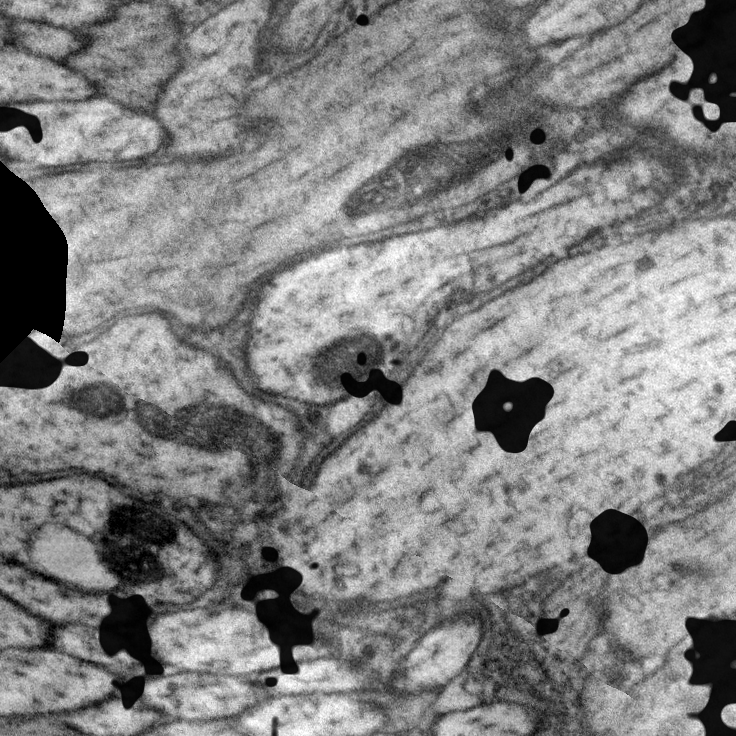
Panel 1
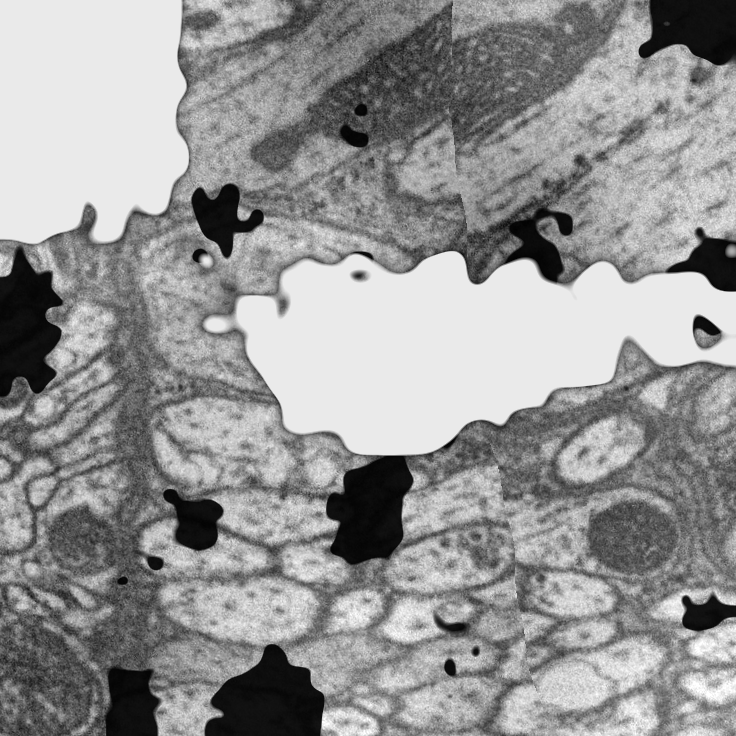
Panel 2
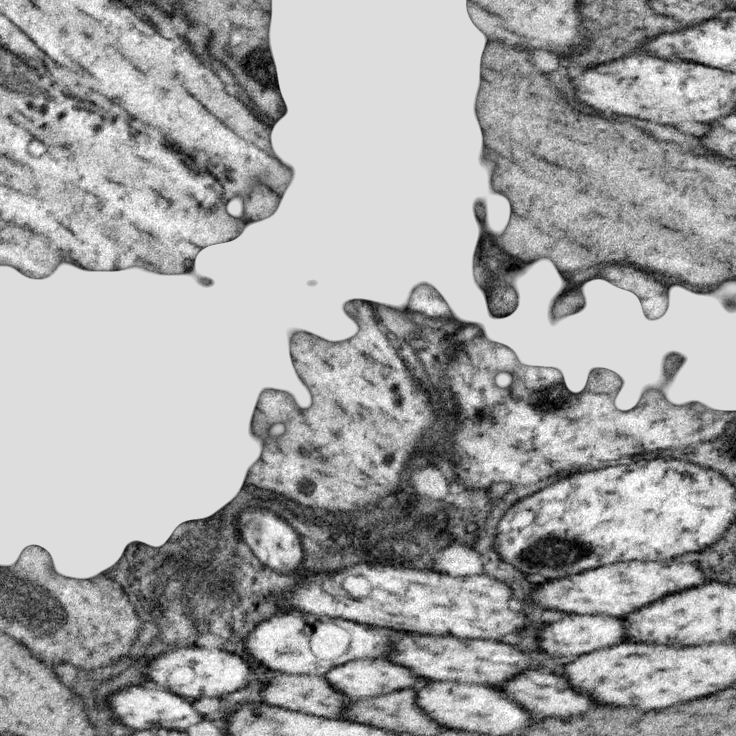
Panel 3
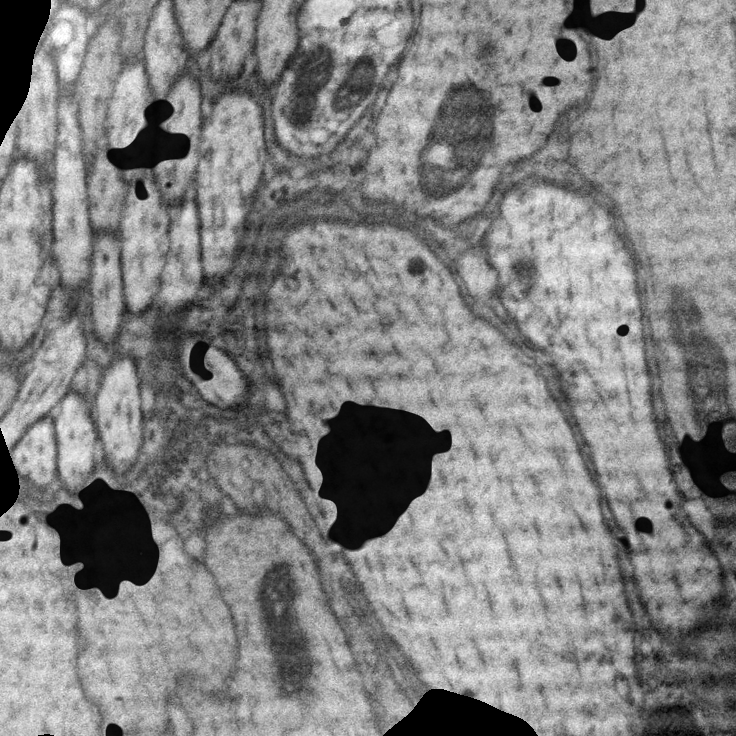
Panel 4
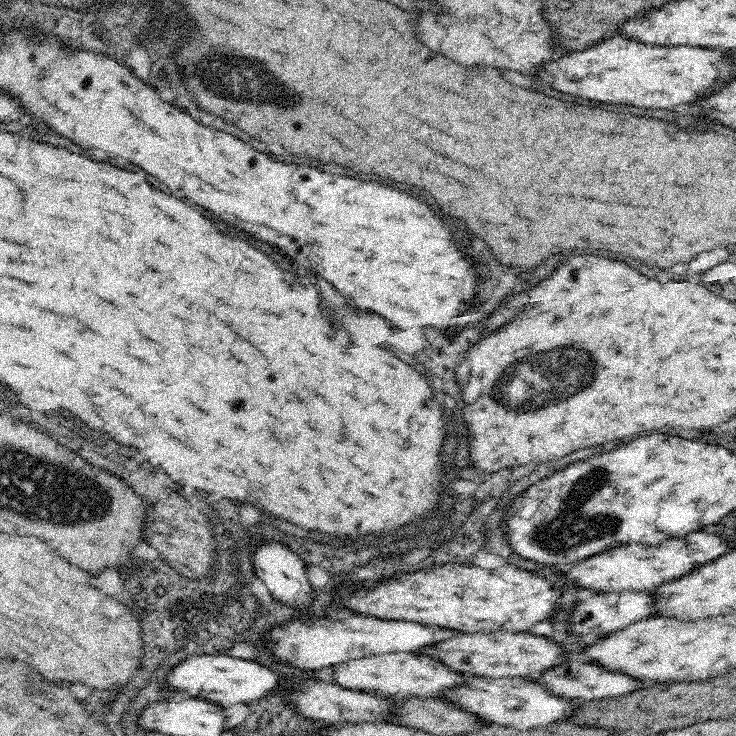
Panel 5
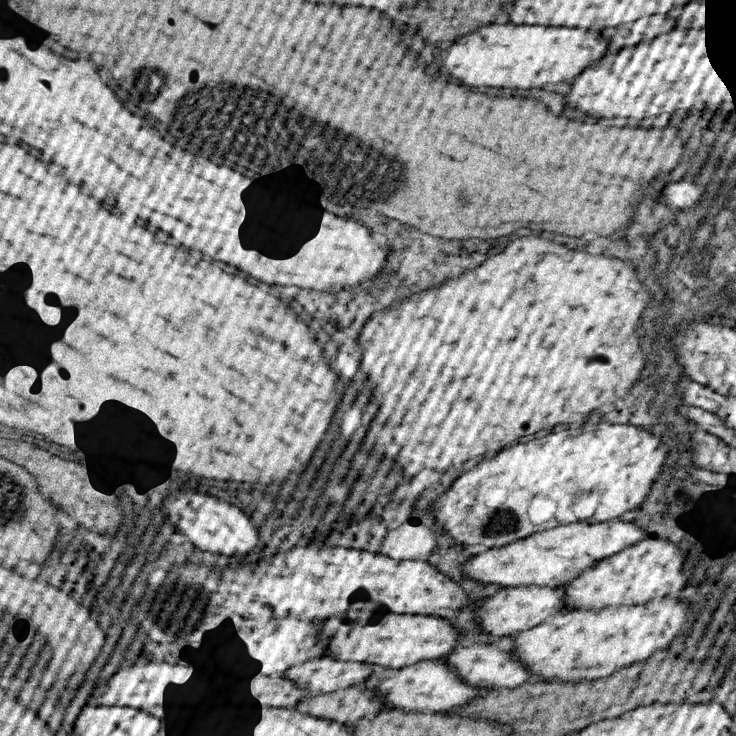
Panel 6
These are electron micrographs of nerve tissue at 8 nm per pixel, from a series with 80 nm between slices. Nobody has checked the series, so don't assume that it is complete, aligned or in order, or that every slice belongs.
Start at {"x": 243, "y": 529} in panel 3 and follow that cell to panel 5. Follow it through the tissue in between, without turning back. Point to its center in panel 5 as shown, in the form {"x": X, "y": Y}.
{"x": 286, "y": 576}

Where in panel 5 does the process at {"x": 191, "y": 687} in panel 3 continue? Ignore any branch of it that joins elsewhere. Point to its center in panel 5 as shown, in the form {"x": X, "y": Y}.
{"x": 219, "y": 679}

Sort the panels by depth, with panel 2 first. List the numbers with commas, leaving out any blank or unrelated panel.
2, 6, 3, 5, 4, 1

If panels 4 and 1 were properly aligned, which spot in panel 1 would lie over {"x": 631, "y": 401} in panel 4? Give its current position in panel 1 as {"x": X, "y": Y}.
{"x": 470, "y": 238}

